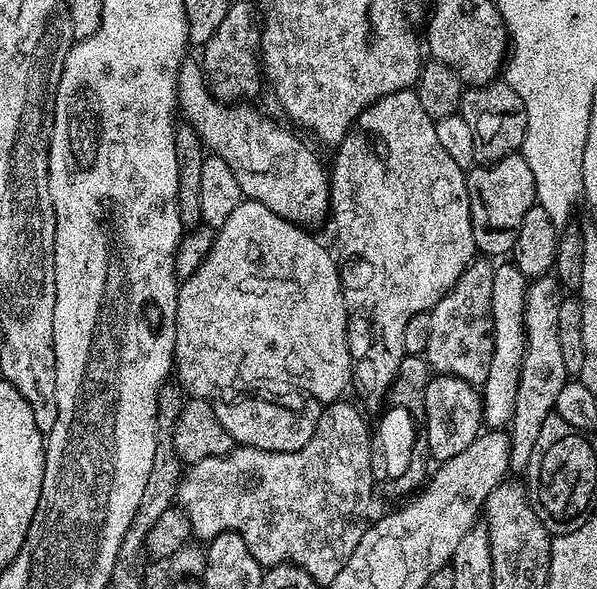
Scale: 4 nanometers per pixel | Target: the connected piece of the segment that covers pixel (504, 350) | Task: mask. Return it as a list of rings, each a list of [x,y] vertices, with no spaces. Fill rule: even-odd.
[[[506,262],[494,268],[493,283],[491,314],[495,346],[491,354],[490,376],[482,387],[483,423],[489,429],[503,429],[512,420],[522,360],[525,356],[524,312],[528,279],[515,263]]]

